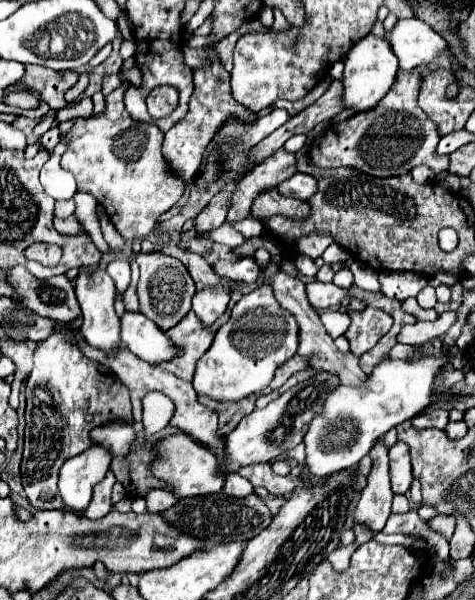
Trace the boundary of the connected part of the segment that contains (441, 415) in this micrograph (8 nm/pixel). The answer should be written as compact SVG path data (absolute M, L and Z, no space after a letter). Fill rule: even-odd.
M432 408L432 410L416 416L412 420L412 424L416 428L446 428L446 424L448 424L448 410Z

